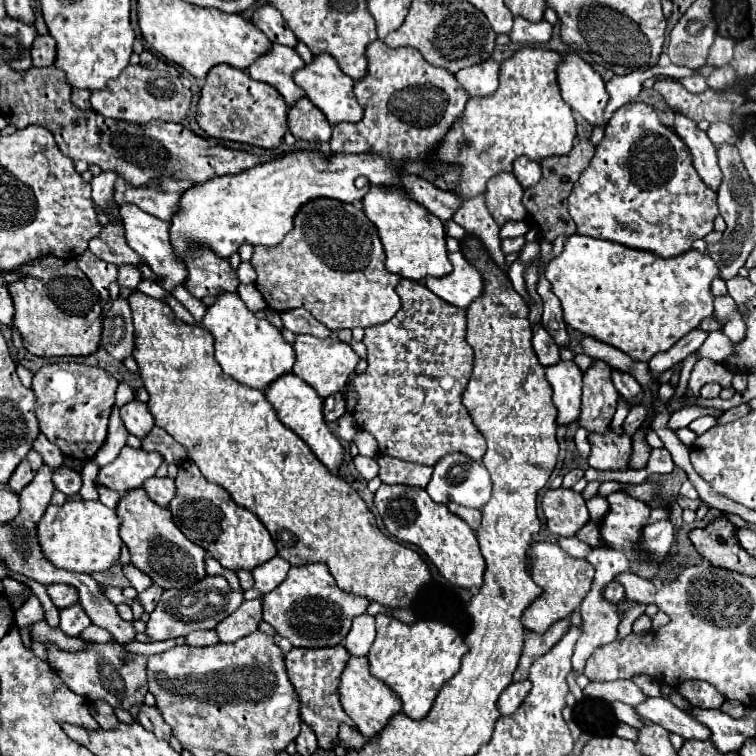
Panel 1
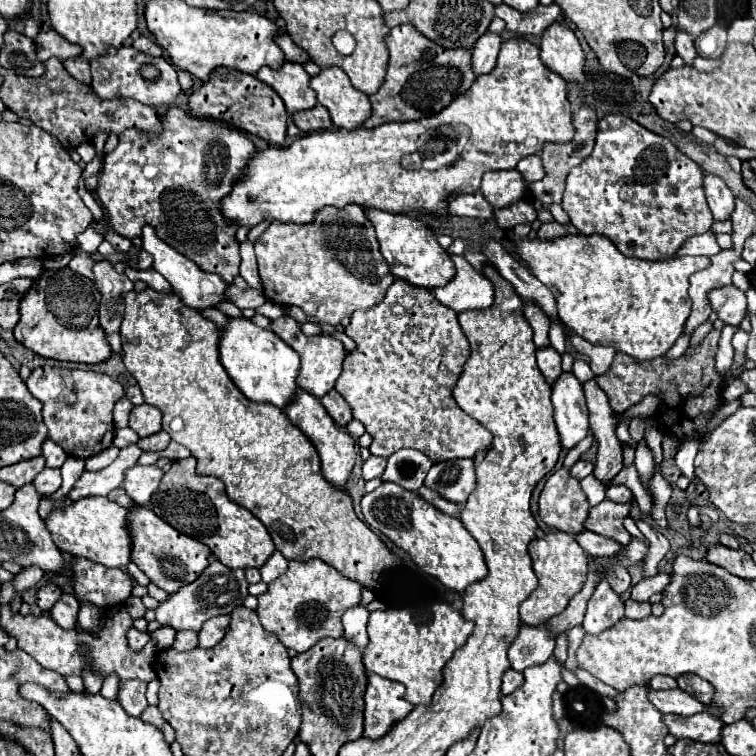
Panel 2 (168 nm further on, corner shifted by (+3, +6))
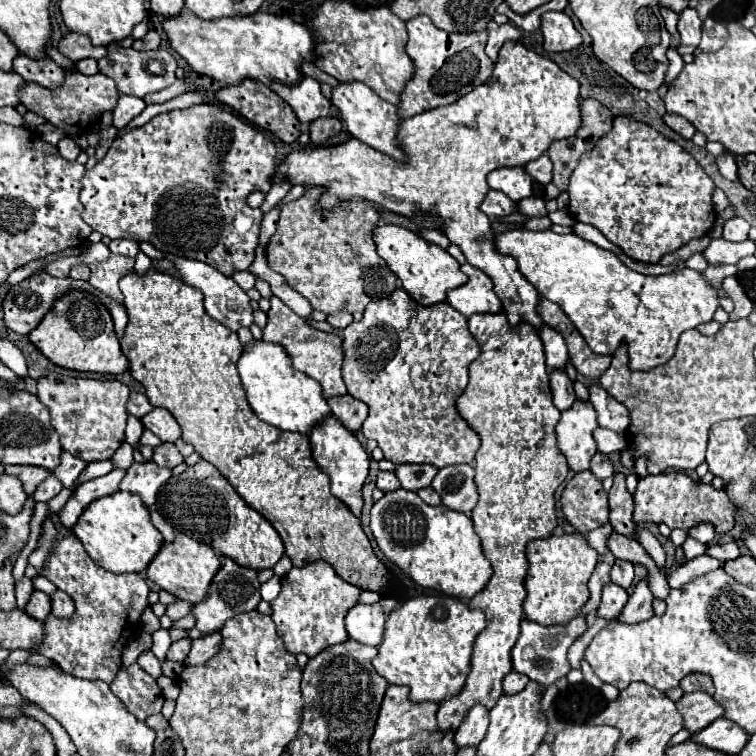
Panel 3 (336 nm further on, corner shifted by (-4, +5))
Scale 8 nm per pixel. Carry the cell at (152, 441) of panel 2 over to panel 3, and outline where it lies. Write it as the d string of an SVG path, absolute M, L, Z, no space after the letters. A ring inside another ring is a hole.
M162 443L160 447L154 449L154 457L152 461L160 467L168 467L168 469L174 469L176 465L184 463L184 457L180 455L180 451L174 447L174 443Z

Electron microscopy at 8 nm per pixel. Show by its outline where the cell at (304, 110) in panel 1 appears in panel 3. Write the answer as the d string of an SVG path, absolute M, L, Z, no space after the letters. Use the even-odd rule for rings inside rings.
M324 117L324 119L318 119L318 121L312 121L310 123L310 141L314 145L322 145L326 139L338 135L342 131L342 123L334 117Z

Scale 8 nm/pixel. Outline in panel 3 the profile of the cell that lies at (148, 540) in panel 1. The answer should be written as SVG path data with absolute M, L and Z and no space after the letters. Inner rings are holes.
M178 533L174 543L162 545L162 549L154 557L154 561L148 565L146 577L150 581L154 581L160 589L172 593L174 597L188 601L190 605L196 605L196 603L204 601L204 597L208 597L208 585L212 583L212 577L220 569L220 565L222 565L220 557L216 555L216 551L212 547L196 543L194 539Z

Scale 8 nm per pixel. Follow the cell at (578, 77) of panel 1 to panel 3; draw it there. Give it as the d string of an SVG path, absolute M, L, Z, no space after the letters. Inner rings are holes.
M548 11L540 17L540 31L544 35L544 49L548 53L570 51L582 43L572 19L562 11Z

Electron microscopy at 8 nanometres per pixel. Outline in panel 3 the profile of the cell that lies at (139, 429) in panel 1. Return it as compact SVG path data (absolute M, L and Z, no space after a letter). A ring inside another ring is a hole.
M152 409L148 415L144 415L142 423L144 423L146 429L150 429L150 431L152 431L154 435L158 435L162 441L174 443L174 441L180 439L180 435L182 435L176 419L174 419L172 413L166 411L166 409Z

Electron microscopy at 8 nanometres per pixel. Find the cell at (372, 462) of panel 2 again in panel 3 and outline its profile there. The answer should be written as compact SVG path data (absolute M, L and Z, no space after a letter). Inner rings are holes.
M380 471L380 473L378 473L378 479L376 479L376 487L378 487L380 491L384 491L384 493L396 491L396 489L400 489L400 481L398 481L398 477L396 477L394 473Z

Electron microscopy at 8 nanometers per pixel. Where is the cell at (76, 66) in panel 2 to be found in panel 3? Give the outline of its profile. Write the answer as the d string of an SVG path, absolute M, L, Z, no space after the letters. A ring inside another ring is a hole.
M80 59L80 61L76 61L76 69L78 69L82 75L96 75L96 73L98 73L96 59Z

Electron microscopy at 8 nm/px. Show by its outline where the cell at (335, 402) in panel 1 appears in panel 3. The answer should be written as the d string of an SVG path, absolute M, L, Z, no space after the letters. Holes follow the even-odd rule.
M340 395L340 397L332 397L328 399L328 405L332 407L332 413L338 421L342 421L342 425L346 429L350 429L352 433L356 433L364 419L368 417L368 405L364 405L362 401L354 399L352 395Z

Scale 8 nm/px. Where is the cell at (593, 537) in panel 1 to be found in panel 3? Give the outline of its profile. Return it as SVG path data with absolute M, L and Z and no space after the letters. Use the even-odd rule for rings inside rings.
M670 471L662 475L648 475L640 479L638 489L634 493L634 523L642 525L646 521L652 521L656 525L666 523L670 529L682 529L688 531L698 523L710 523L714 525L716 533L728 533L736 519L736 507L732 501L728 501L728 495L724 489L714 489L710 483L702 481L692 481L688 475L680 471Z

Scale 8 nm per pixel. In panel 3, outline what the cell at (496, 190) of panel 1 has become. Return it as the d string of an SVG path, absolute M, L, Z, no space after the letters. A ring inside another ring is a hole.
M502 167L488 175L488 185L496 191L504 191L512 201L520 201L532 195L532 177L524 167Z

